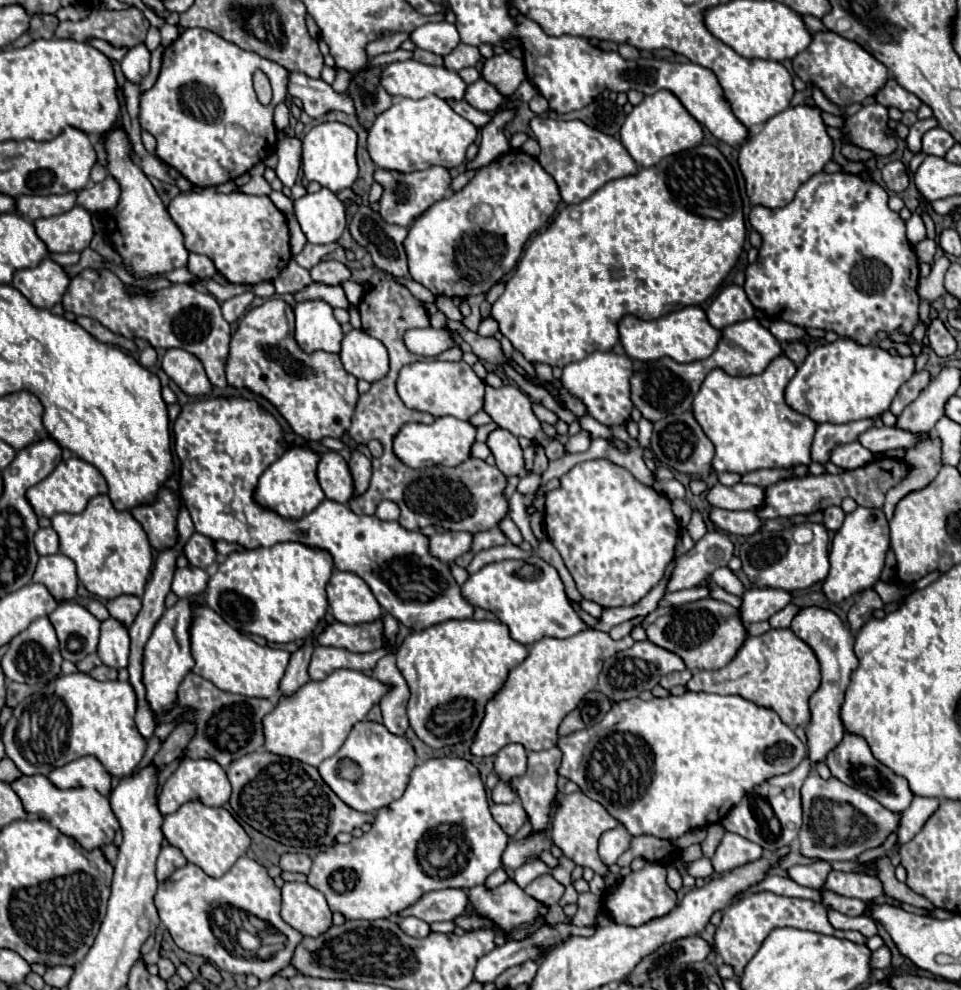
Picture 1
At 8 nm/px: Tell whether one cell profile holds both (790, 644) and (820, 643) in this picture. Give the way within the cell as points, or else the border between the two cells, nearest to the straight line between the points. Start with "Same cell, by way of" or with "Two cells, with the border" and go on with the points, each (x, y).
Two cells, with the border (789, 628), (805, 644), (811, 647), (820, 664), (822, 680), (819, 689), (810, 699), (811, 722), (809, 723)

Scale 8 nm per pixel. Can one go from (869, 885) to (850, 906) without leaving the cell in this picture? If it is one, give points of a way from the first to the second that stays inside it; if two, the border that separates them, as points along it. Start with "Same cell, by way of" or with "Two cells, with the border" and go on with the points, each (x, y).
Two cells, with the border (823, 889), (832, 890), (837, 894), (841, 894), (841, 896), (846, 896), (849, 898), (859, 898), (859, 900), (863, 900), (863, 902), (866, 903)

